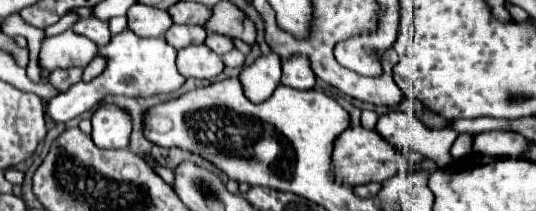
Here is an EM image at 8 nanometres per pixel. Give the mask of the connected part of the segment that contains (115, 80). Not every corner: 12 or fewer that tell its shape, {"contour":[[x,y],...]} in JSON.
{"contour":[[128,27],[100,47],[106,68],[50,98],[64,124],[106,96],[170,94],[184,84],[164,37]]}

